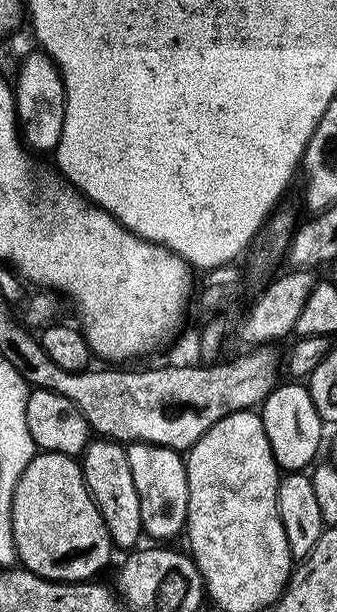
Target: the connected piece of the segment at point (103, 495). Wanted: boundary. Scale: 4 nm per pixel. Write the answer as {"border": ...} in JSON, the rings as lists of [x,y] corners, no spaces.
{"border":[[[93,439],[82,453],[82,467],[84,481],[106,522],[106,530],[110,534],[113,545],[117,549],[135,549],[141,543],[139,540],[142,540],[144,527],[142,510],[138,502],[138,490],[134,490],[134,478],[130,474],[127,447],[111,439]]]}

